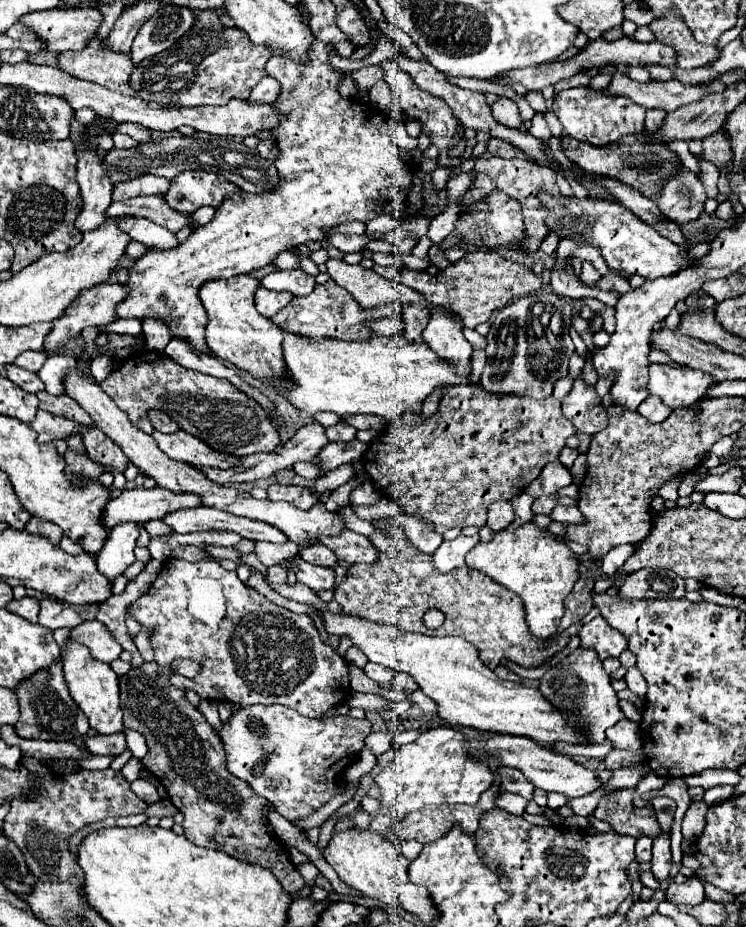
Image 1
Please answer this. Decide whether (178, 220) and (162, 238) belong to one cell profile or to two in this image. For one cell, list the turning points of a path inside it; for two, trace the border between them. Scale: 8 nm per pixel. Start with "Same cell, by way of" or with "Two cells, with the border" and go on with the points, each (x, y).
Two cells, with the border (118, 218), (118, 216), (125, 215), (143, 216), (175, 234)

